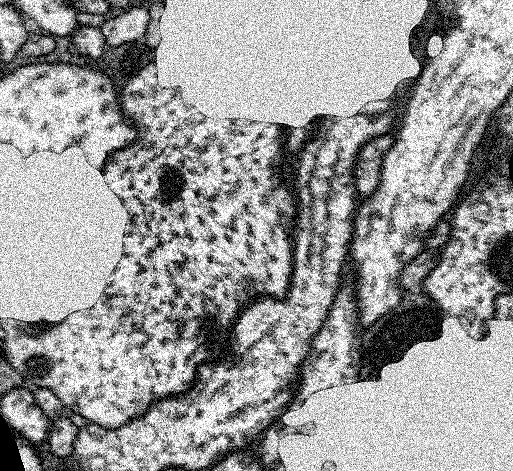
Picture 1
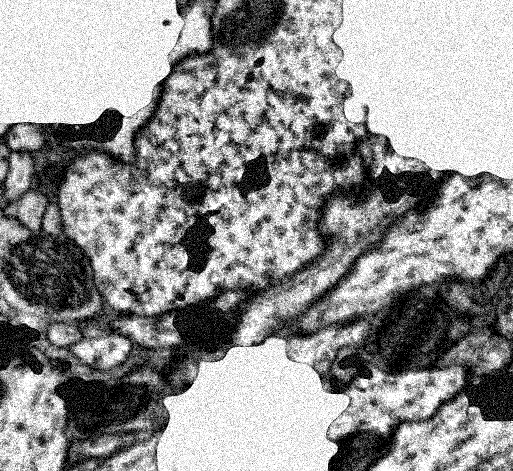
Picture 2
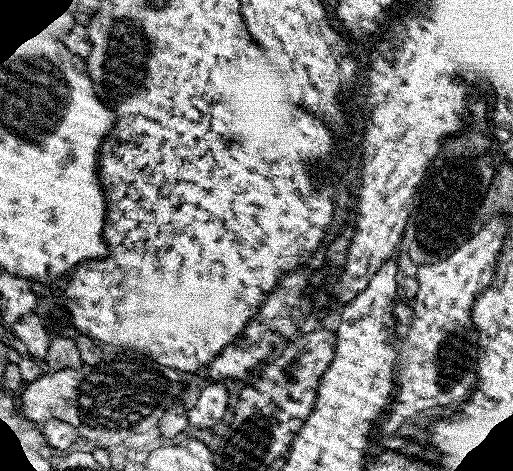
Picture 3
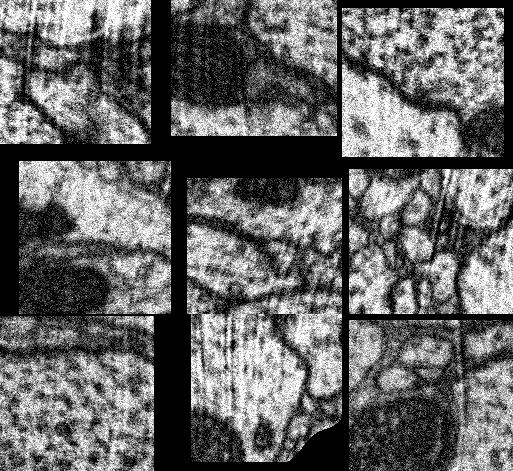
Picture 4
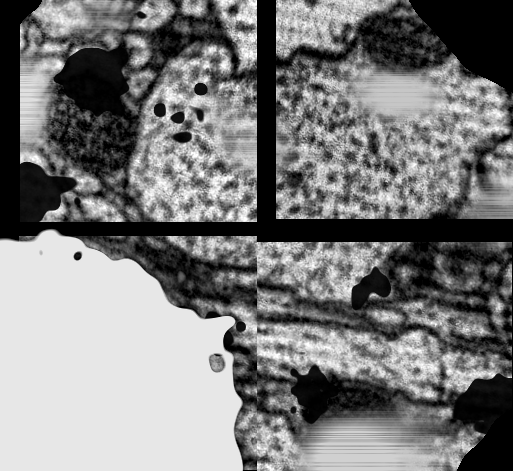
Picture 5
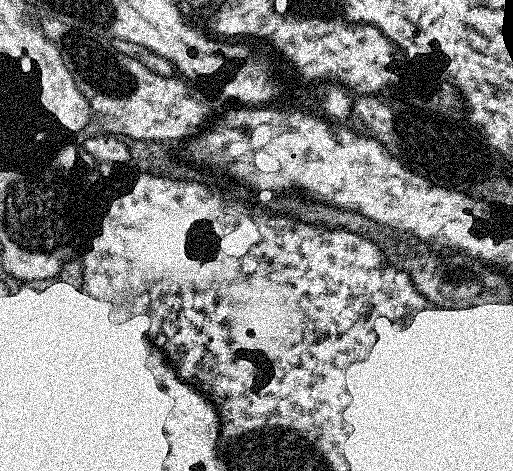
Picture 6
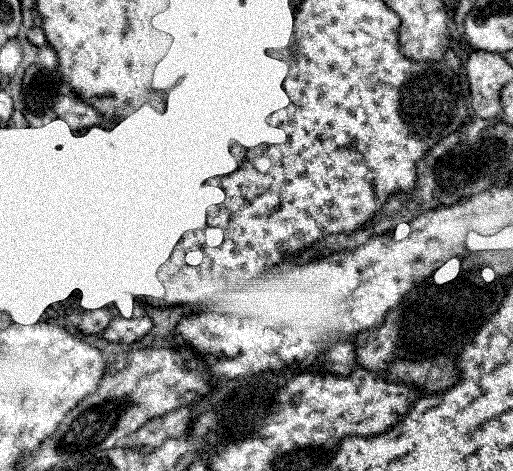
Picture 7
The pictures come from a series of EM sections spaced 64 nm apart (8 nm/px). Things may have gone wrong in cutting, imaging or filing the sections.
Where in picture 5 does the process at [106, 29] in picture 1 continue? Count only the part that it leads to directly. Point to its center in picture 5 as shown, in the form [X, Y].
[154, 13]

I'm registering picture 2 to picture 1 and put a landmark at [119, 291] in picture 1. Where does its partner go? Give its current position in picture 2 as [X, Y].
[268, 89]

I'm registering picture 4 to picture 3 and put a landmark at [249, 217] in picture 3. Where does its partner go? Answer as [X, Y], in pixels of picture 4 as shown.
[62, 401]

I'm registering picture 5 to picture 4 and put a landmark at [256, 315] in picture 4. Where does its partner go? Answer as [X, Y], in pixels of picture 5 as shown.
[443, 170]

